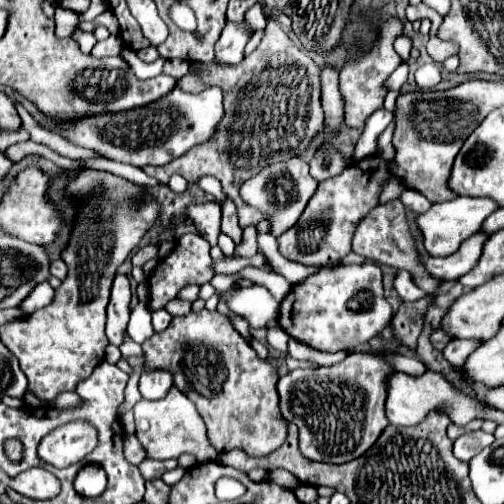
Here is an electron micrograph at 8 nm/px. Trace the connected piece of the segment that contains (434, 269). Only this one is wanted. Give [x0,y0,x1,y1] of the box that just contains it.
[424,232,488,280]

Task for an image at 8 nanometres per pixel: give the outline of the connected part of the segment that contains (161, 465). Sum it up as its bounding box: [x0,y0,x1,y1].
[138,459,178,480]

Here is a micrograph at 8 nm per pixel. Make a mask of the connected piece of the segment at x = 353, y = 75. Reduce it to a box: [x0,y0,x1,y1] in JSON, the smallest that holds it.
[340,18,402,128]

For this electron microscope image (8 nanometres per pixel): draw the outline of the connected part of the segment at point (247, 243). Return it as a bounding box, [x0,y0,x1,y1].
[234,226,258,258]

